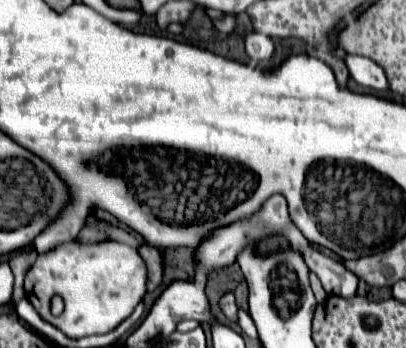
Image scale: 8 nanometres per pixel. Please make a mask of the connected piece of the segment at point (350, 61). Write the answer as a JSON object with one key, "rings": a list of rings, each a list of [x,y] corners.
{"rings":[[[347,54],[345,56],[345,62],[347,62],[347,68],[349,68],[351,78],[355,78],[357,84],[361,84],[365,88],[373,88],[377,92],[385,92],[389,88],[383,68],[377,66],[371,58]]]}

